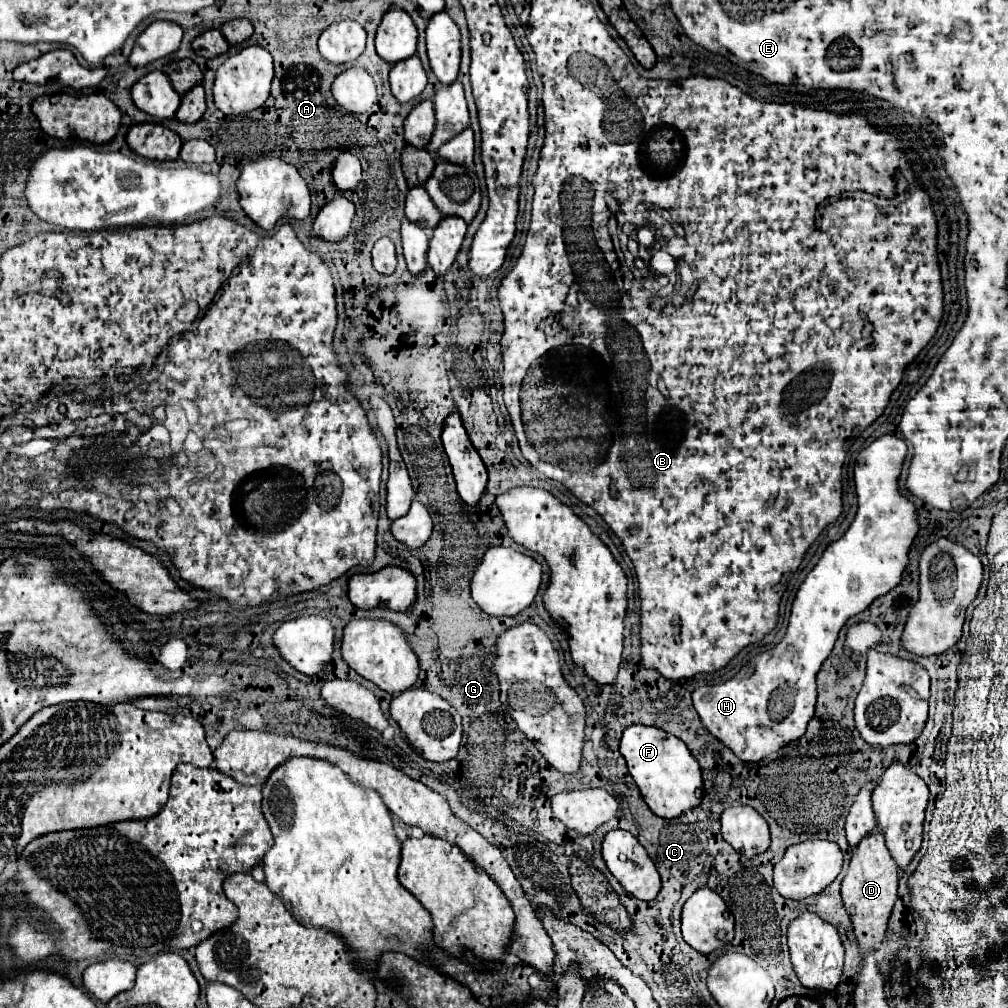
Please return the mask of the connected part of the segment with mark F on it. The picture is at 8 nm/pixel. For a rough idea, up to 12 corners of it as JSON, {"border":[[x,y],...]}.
{"border":[[634,724],[620,752],[648,808],[696,808],[702,770],[676,736]]}

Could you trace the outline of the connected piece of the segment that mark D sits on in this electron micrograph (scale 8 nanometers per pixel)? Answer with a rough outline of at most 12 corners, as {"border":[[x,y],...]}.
{"border":[[874,830],[856,844],[842,900],[862,954],[880,948],[898,864]]}

